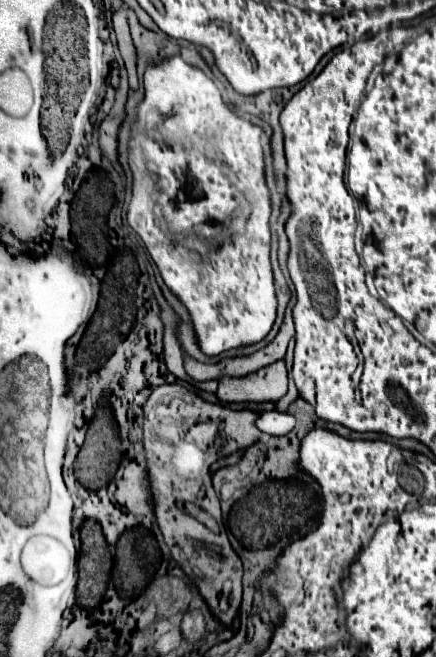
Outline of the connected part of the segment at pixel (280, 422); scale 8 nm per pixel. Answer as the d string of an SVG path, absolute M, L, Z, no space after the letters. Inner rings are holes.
M275 409L263 412L263 414L257 418L255 426L257 426L261 432L265 432L265 434L283 436L283 434L287 434L287 432L295 426L295 422L297 422L297 420L293 418L293 415L279 412ZM265 416L267 416L267 418L265 418Z

